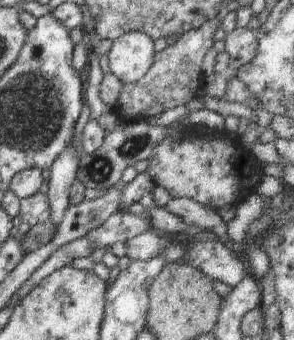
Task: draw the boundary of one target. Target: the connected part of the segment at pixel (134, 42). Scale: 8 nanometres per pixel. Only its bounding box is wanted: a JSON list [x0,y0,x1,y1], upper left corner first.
[108,31,156,84]

